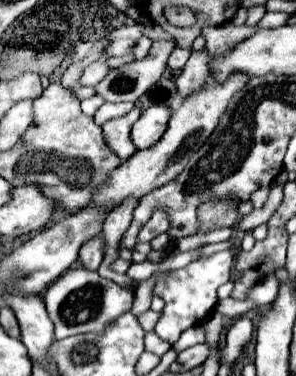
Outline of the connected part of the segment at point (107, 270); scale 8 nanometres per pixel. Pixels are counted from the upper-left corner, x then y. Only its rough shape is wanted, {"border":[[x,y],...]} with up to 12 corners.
{"border":[[128,198],[112,210],[102,228],[104,260],[98,274],[120,286],[138,286],[110,264],[132,222],[138,200]]}

